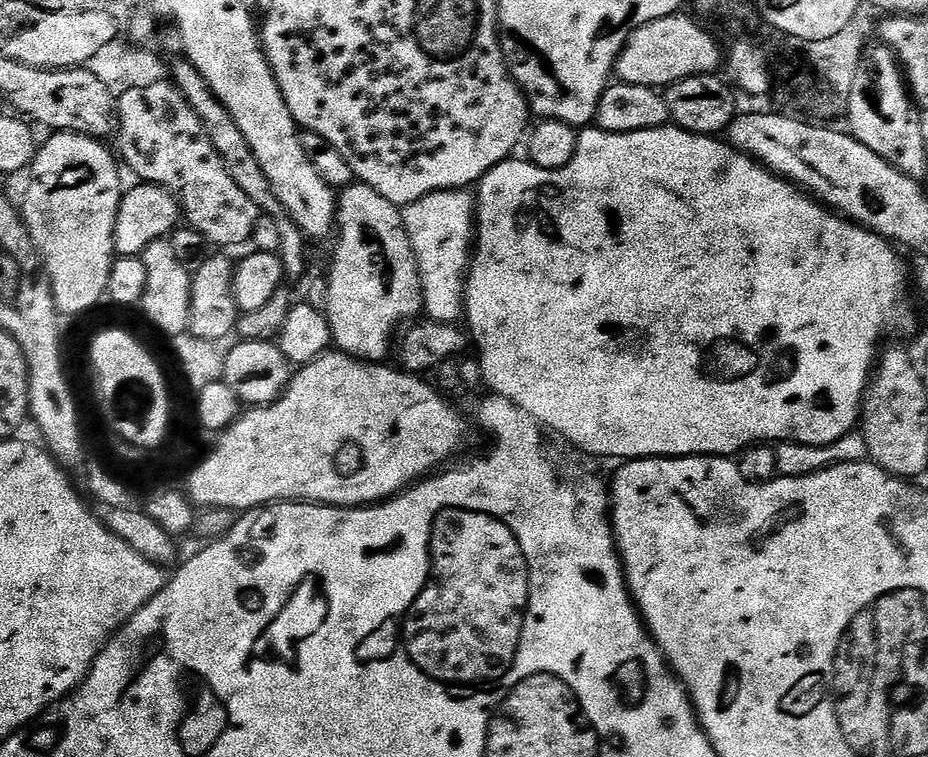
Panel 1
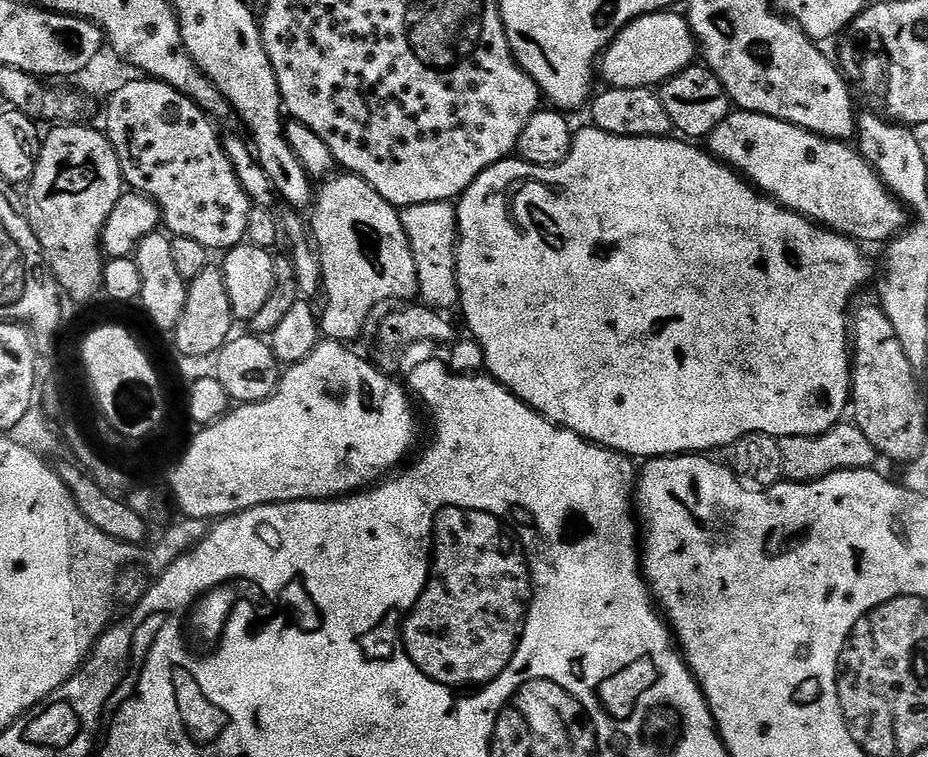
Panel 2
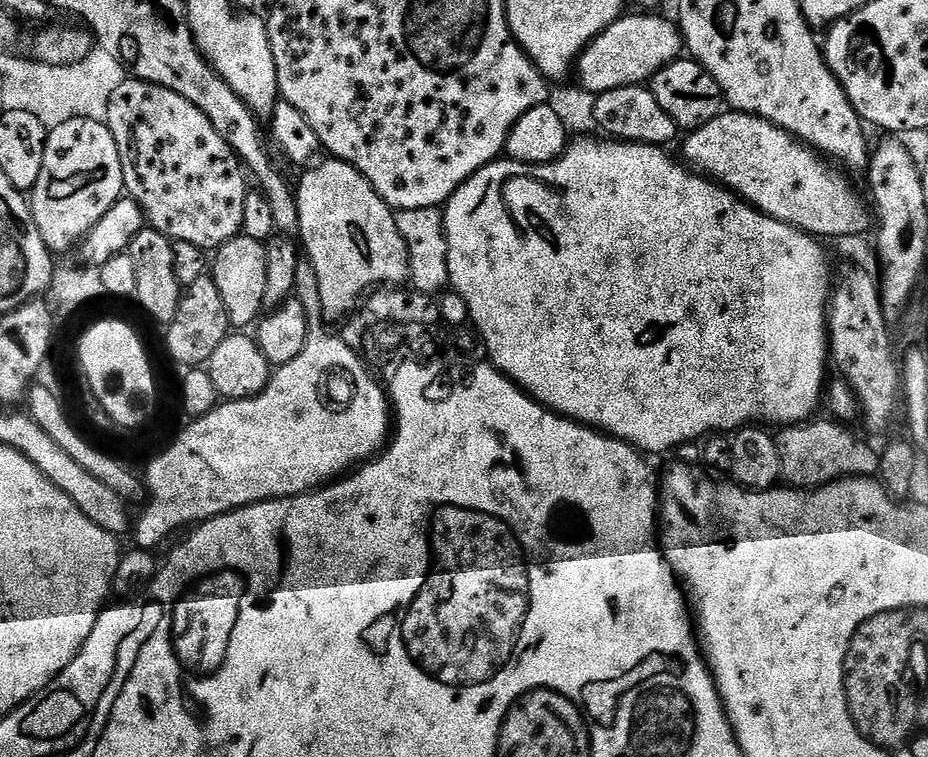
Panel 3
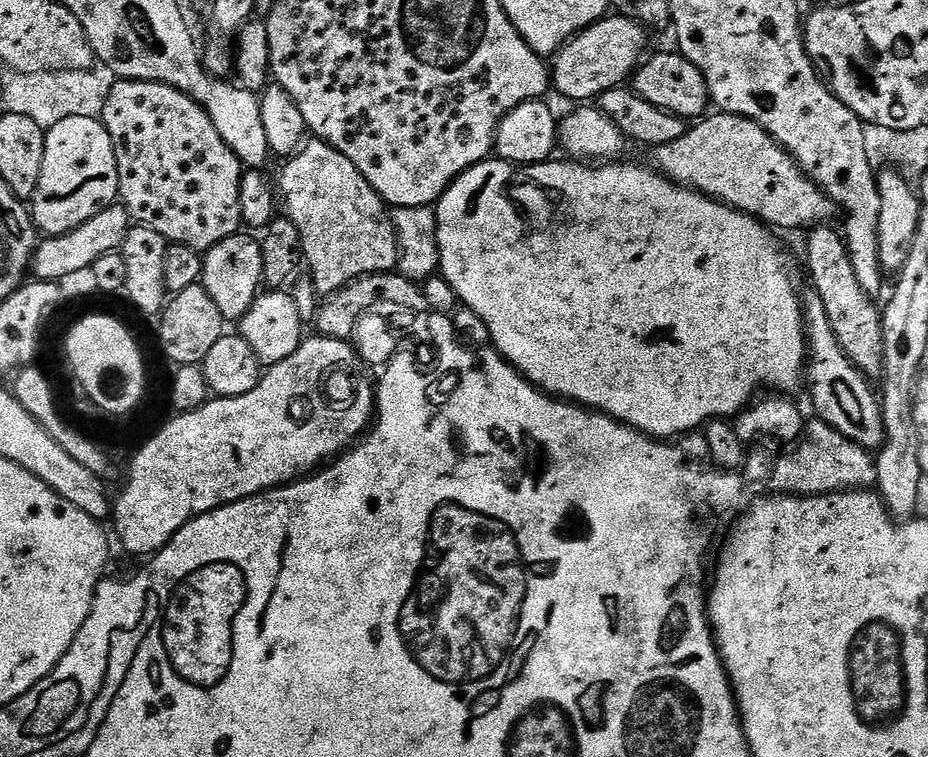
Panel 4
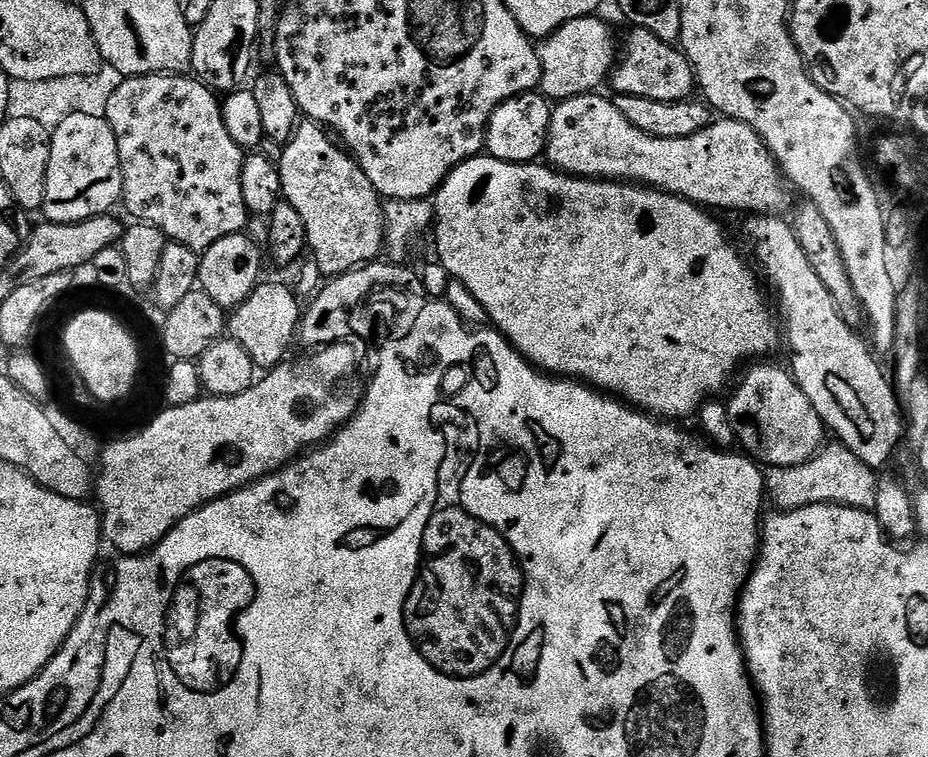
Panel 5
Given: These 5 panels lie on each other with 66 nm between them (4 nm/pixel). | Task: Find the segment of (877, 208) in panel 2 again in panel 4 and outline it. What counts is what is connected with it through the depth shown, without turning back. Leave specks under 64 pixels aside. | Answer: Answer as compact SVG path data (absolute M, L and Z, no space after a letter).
M720 112L715 115L709 115L693 123L682 134L682 138L674 138L674 142L666 142L654 149L654 156L656 156L654 164L663 176L667 176L675 184L691 188L692 191L700 192L712 200L729 204L731 208L736 208L747 216L755 216L757 220L776 230L781 230L780 228L808 230L813 226L820 226L831 221L828 219L834 214L837 215L838 209L824 193L824 189L819 188L796 165L796 159L786 149L781 148L779 142L761 124L745 116L735 116L729 112Z

